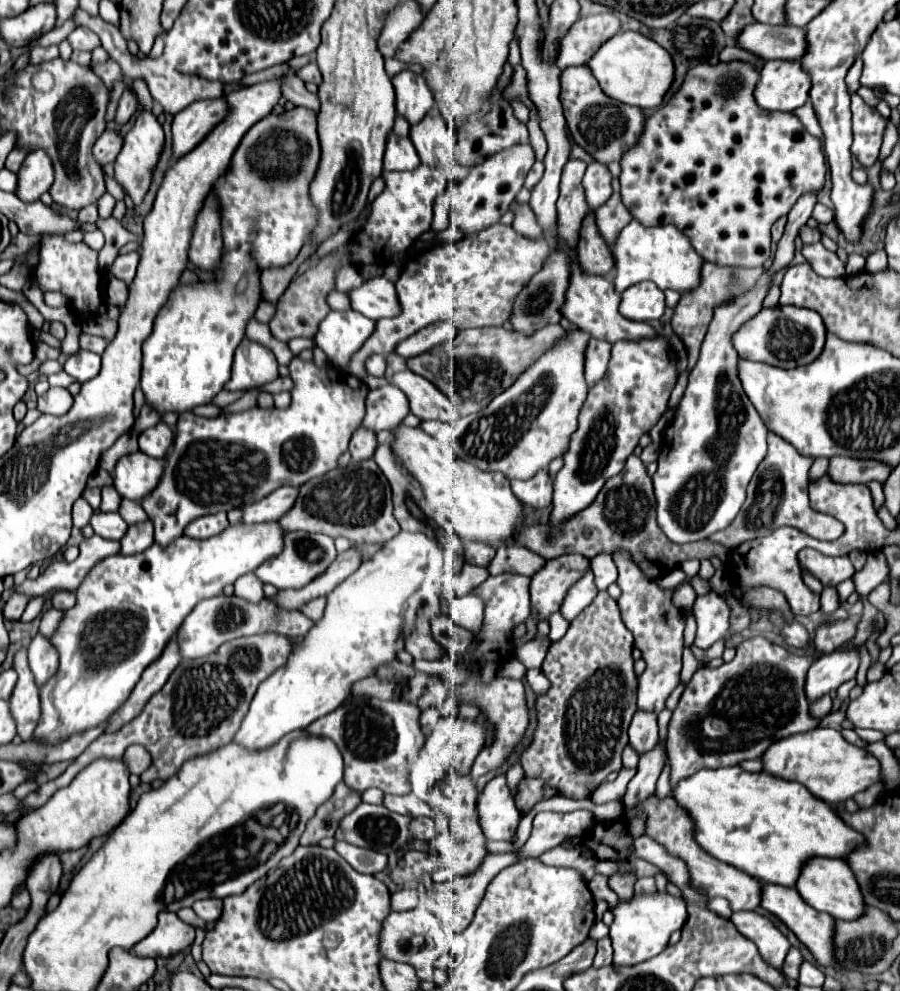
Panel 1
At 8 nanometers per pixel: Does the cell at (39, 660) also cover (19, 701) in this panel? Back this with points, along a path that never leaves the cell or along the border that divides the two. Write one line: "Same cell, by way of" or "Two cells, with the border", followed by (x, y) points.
Two cells, with the border (28, 644), (29, 669), (32, 671), (36, 686), (39, 689)

